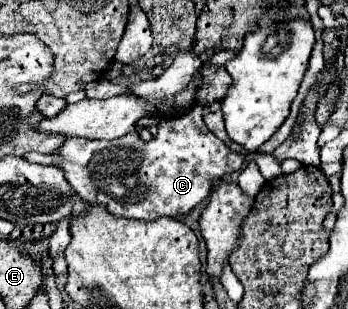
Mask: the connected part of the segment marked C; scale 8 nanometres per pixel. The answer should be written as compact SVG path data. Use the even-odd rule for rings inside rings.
M202 106L184 116L162 118L150 142L144 142L136 130L118 140L66 138L52 154L60 156L58 168L64 170L66 180L84 202L104 204L112 214L136 220L188 214L210 194L214 180L238 172L246 160L206 128Z

